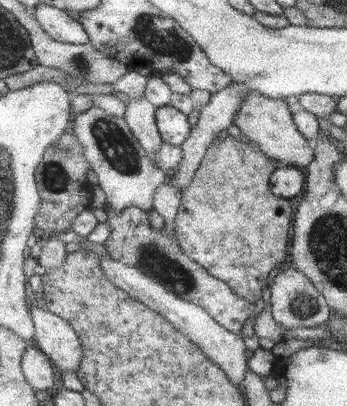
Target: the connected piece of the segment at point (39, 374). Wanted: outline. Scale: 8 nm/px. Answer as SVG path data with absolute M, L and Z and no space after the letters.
M30 344L25 351L22 366L27 381L37 390L51 390L55 385L55 369L51 358L36 344Z

